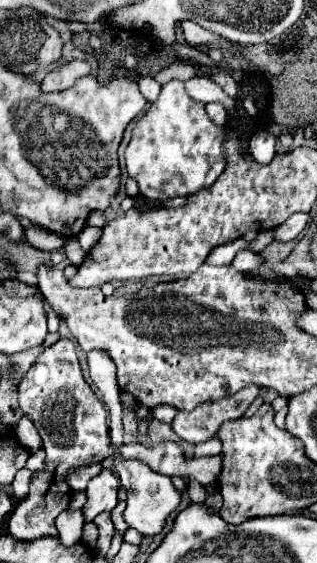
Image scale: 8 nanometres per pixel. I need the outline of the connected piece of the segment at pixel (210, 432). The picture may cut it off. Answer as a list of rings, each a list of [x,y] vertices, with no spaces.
[[[245,386],[237,394],[231,394],[217,402],[205,402],[197,406],[193,412],[179,410],[173,420],[173,430],[179,438],[199,444],[215,436],[219,426],[227,420],[239,420],[245,410],[251,406],[255,396],[259,394],[259,386]]]

